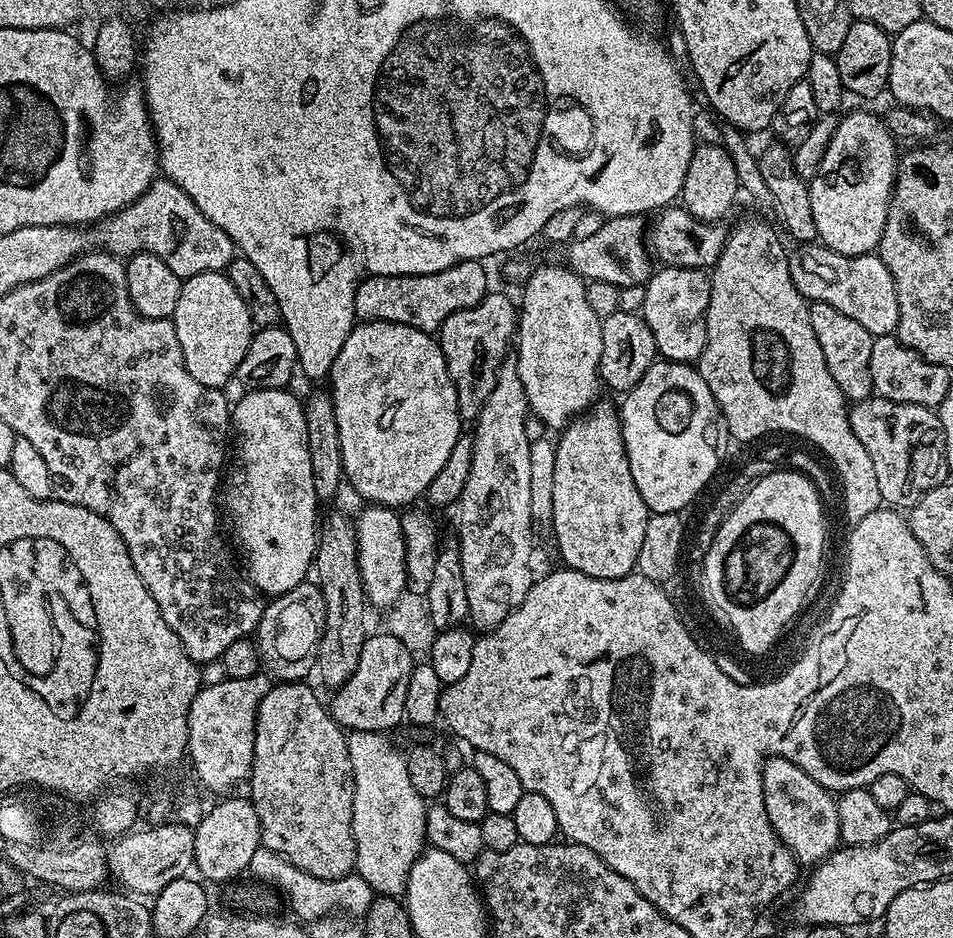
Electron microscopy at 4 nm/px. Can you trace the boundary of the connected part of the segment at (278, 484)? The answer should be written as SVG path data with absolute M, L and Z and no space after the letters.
M254 388L248 391L245 391L245 396L241 398L240 401L233 403L230 408L230 428L234 436L234 444L236 440L236 465L232 468L232 473L227 473L226 479L222 484L222 508L228 511L228 516L232 519L232 524L236 527L236 540L240 543L240 548L244 551L244 560L248 563L248 568L246 567L246 575L249 580L252 581L252 585L258 589L261 594L268 598L275 598L277 596L281 596L282 594L286 594L286 590L294 590L294 586L298 586L299 584L305 583L309 579L310 569L313 567L314 561L316 559L316 541L318 539L318 516L316 520L316 507L318 507L318 501L316 499L316 495L314 494L314 478L310 474L310 450L306 446L306 418L304 417L304 405L301 403L299 399L295 400L294 397L291 396L291 391L285 390L283 388Z

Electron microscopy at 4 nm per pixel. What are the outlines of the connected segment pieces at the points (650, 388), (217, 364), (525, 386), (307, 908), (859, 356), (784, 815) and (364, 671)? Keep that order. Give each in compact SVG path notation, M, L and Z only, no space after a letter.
M657 359L642 374L642 378L623 397L624 405L619 405L622 438L630 462L630 474L634 474L634 486L642 494L649 513L683 513L684 507L707 486L712 475L725 459L728 428L724 425L724 415L710 394L710 386L702 382L699 371L692 364L678 364L674 360Z
M207 272L183 281L178 294L178 306L170 317L182 346L186 370L202 386L223 389L228 379L240 371L242 358L254 335L254 325L246 302L234 286L230 286L224 272Z
M561 264L533 267L531 276L523 281L524 308L522 304L522 311L518 316L518 335L514 340L518 378L522 378L522 390L526 390L531 415L542 418L544 427L548 430L563 430L591 409L597 399L596 384L598 388L602 358L602 318L594 314L594 310L590 310L590 302L586 302L588 284L571 267Z
M263 846L254 850L247 875L261 880L264 883L261 885L267 886L277 893L280 891L288 899L289 906L292 907L294 914L292 916L301 921L306 920L304 922L313 922L322 919L323 916L333 914L343 914L348 918L355 917L354 914L362 916L367 912L374 899L372 887L361 876L353 874L337 880L314 878L314 874L306 874L306 870L298 870L298 866L294 866L286 857L274 854L274 850Z
M817 300L809 303L810 326L814 326L814 334L818 338L818 346L822 346L822 355L826 358L826 366L830 366L830 378L838 382L838 390L842 390L845 400L855 402L867 400L873 395L870 378L870 350L874 337L854 322L854 318L842 314L842 310L834 310L834 306L826 306L826 302Z
M771 756L764 762L761 778L770 826L776 832L779 843L786 845L789 852L795 856L797 865L816 866L841 847L840 819L836 809L838 800L825 785L814 782L814 778L810 778L810 774L803 772L794 762L778 756Z
M388 634L365 637L354 674L331 693L332 720L349 731L390 732L405 719L407 683L415 665L415 657L398 638Z

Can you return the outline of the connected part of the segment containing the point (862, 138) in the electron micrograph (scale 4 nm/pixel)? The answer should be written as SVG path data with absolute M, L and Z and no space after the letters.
M852 112L839 117L830 146L808 184L810 207L814 210L814 226L819 243L843 256L866 256L880 247L886 226L888 208L892 204L892 189L896 186L898 171L898 143L888 131L885 121L872 112Z

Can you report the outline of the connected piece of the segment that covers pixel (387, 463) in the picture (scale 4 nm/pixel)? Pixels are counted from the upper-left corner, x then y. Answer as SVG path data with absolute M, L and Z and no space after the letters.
M366 320L357 323L349 331L346 342L342 342L338 358L334 358L330 383L347 487L352 487L372 506L400 510L415 505L416 499L427 493L438 470L446 466L454 442L462 435L458 394L437 337L414 326L394 322Z

